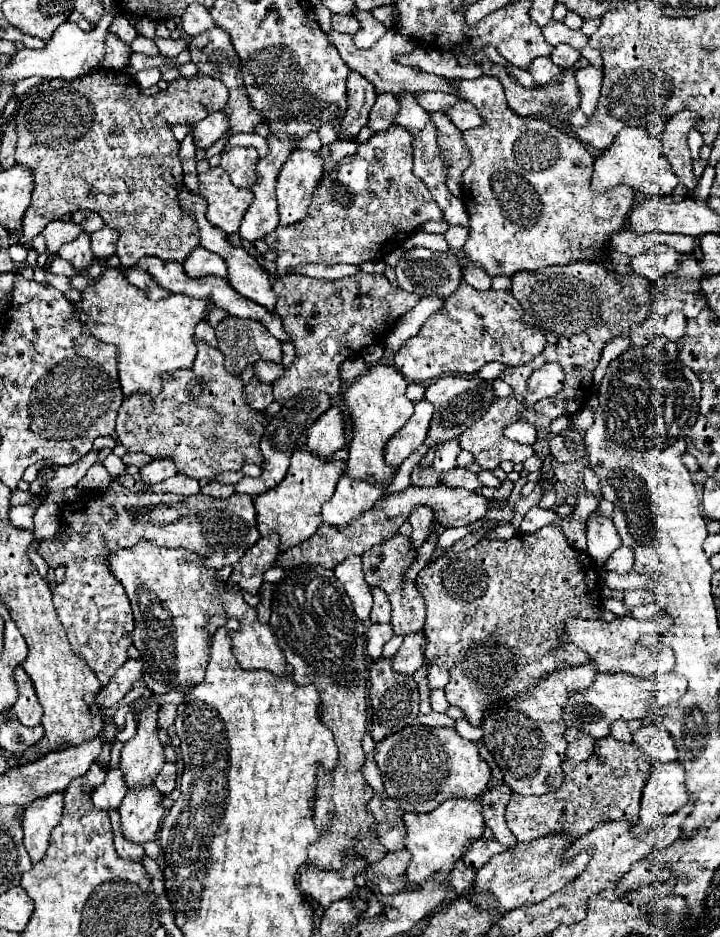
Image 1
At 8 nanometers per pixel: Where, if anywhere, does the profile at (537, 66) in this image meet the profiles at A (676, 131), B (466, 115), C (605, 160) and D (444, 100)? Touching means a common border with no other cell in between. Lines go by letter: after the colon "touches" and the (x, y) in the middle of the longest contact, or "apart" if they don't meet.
A: apart
B: apart
C: apart
D: apart

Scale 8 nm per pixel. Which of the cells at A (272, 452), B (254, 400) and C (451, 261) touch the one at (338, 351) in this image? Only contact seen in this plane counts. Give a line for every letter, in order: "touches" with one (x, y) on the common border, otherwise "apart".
A: touches (312, 390)
B: touches (272, 392)
C: touches (412, 292)

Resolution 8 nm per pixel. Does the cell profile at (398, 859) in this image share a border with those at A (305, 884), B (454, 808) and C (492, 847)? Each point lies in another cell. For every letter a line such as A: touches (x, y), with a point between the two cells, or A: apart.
A: touches (359, 874)
B: touches (407, 866)
C: apart

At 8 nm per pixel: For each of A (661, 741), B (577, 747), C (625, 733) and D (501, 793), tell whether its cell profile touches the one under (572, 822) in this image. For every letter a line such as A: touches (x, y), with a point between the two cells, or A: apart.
A: touches (644, 753)
B: touches (587, 758)
C: touches (618, 741)
D: touches (506, 820)

